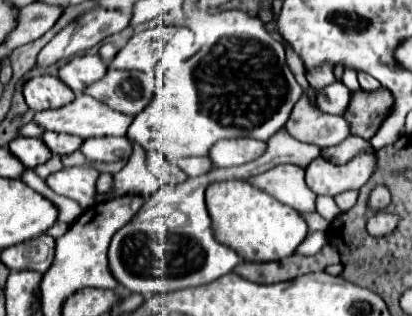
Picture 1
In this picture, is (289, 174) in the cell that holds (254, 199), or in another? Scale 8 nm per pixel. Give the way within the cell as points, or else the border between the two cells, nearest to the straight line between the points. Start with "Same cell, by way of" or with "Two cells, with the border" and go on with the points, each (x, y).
Two cells, with the border (245, 180), (248, 184), (263, 190), (271, 197), (275, 197), (277, 201), (300, 212)

